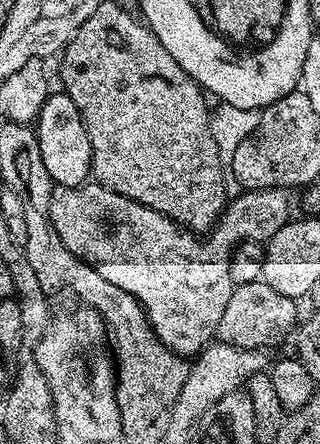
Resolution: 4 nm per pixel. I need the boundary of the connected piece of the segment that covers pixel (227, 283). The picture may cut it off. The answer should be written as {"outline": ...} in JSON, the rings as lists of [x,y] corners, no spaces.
{"outline":[[[95,183],[53,188],[50,219],[54,231],[58,231],[58,239],[66,243],[68,250],[77,259],[85,261],[91,269],[98,271],[98,275],[102,275],[106,283],[134,295],[134,299],[148,316],[156,338],[167,349],[172,349],[179,357],[192,359],[212,344],[218,331],[218,322],[226,312],[226,303],[230,303],[234,288],[230,275],[232,253],[243,241],[267,243],[274,231],[281,229],[294,217],[293,194],[287,189],[249,189],[241,194],[241,197],[236,197],[233,201],[231,198],[225,204],[219,221],[205,237],[182,229],[166,215]]]}

